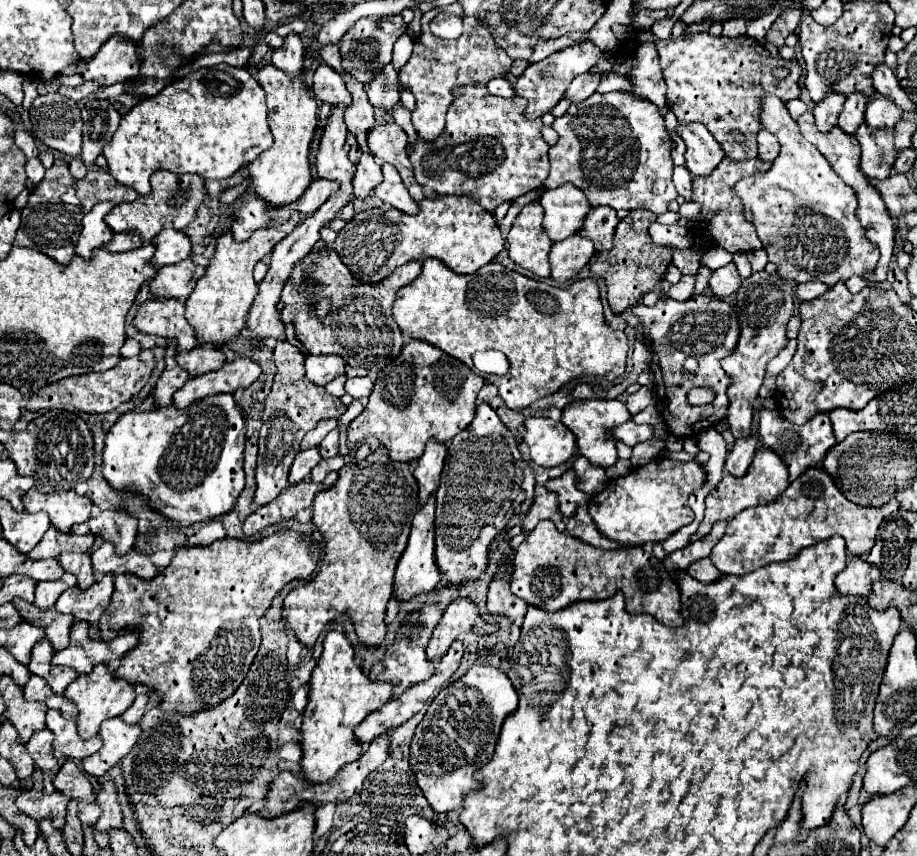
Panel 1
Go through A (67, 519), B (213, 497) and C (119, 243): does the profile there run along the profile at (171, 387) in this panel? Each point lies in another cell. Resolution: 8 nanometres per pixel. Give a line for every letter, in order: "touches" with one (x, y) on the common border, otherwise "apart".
A: apart
B: touches (162, 405)
C: apart

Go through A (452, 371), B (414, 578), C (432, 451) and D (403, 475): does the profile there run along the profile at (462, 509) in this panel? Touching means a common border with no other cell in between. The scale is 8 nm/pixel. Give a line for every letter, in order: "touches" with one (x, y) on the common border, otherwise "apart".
A: touches (467, 425)
B: touches (434, 536)
C: touches (442, 468)
D: apart

